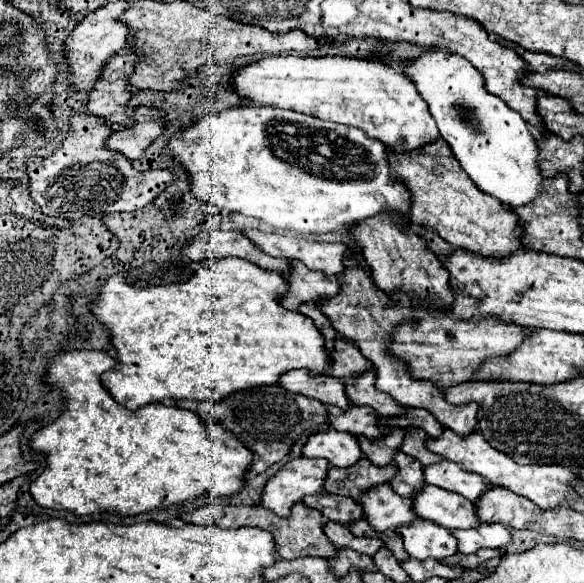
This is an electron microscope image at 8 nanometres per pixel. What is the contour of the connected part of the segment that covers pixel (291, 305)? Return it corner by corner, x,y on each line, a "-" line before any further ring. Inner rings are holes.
292,262
286,276
288,290
280,296
280,304
288,310
298,310
302,302
316,302
318,298
334,296
338,286
336,276
326,276
324,272
316,272
306,268
302,262

